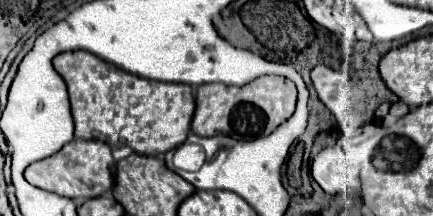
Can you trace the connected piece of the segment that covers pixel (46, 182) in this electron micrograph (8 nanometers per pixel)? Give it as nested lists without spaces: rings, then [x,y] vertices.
[[[72,140],[60,152],[40,162],[34,162],[26,168],[24,178],[42,190],[50,190],[54,194],[72,198],[72,200],[88,200],[96,198],[114,186],[114,170],[116,162],[112,158],[112,150],[104,142],[88,142],[88,140]]]

